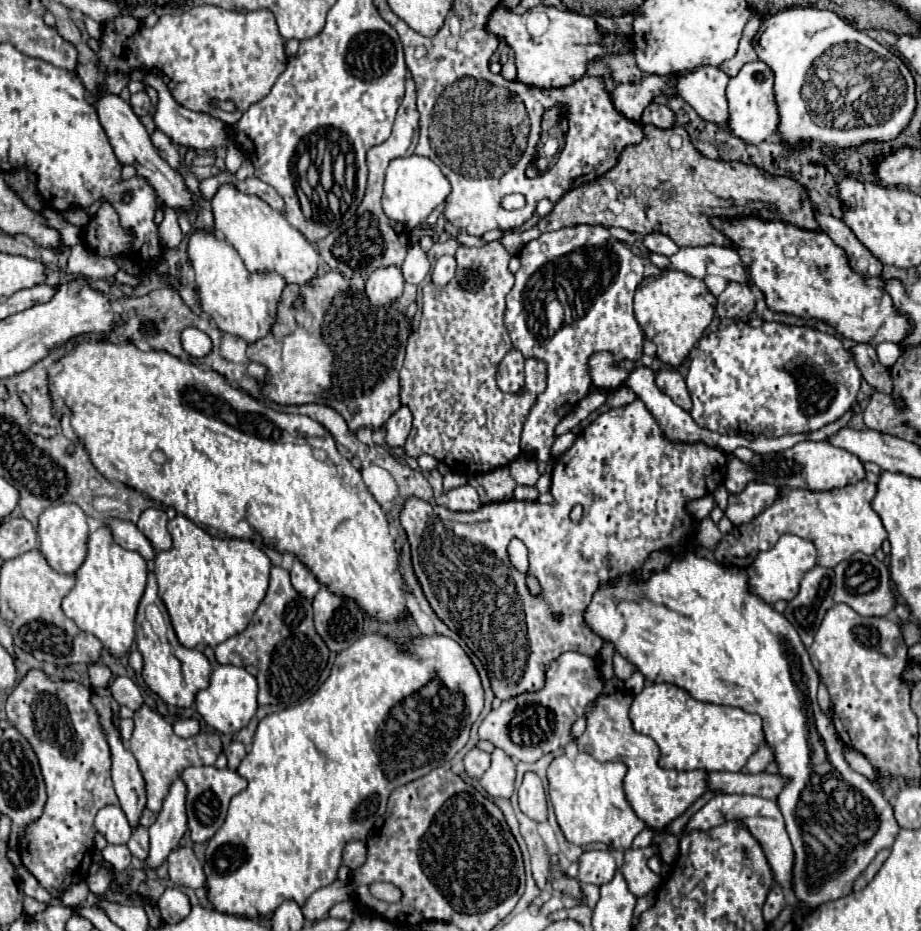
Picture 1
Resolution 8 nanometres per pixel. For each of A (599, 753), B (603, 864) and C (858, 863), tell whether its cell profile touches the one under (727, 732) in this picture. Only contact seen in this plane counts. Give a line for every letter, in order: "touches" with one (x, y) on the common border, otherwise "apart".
A: touches (658, 745)
B: apart
C: touches (715, 703)

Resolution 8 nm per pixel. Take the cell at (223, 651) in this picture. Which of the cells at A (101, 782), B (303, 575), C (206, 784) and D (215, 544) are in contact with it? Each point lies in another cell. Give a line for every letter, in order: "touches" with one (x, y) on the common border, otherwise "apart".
A: apart
B: touches (296, 589)
C: apart
D: touches (253, 614)

